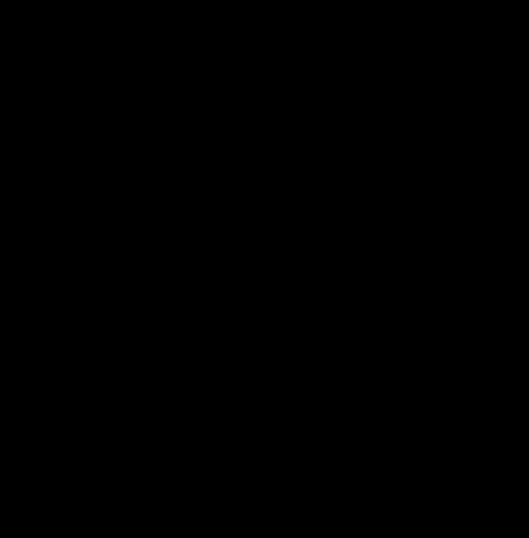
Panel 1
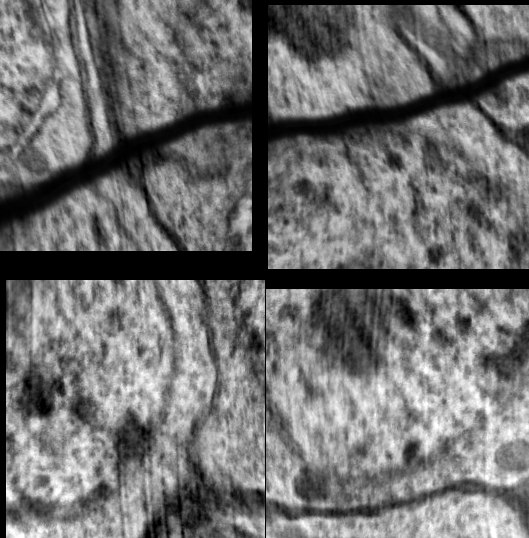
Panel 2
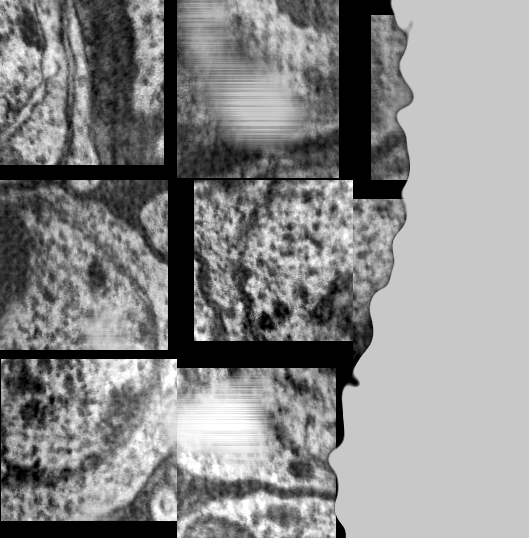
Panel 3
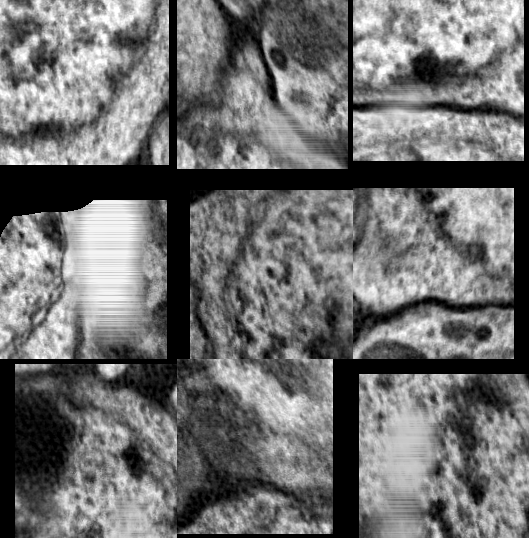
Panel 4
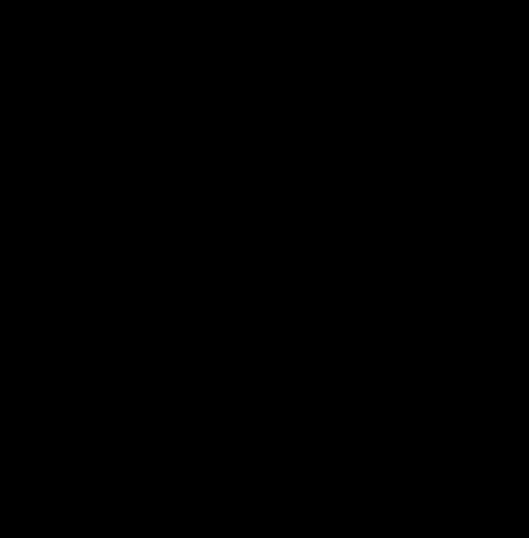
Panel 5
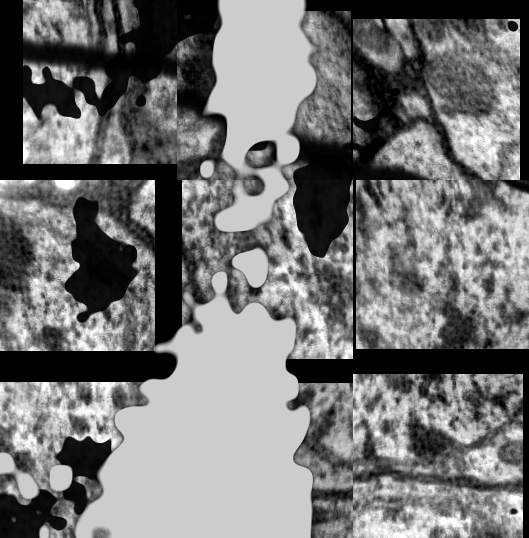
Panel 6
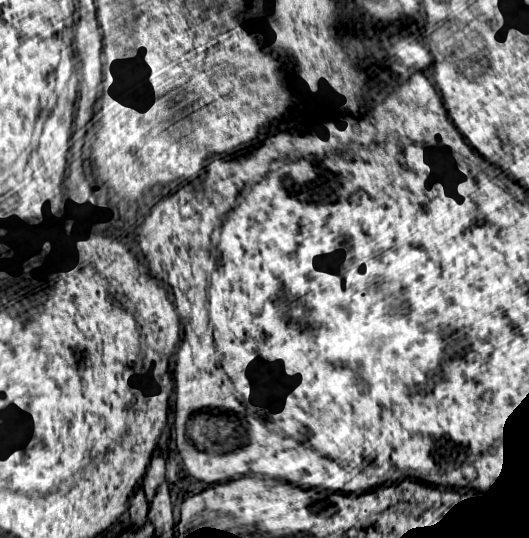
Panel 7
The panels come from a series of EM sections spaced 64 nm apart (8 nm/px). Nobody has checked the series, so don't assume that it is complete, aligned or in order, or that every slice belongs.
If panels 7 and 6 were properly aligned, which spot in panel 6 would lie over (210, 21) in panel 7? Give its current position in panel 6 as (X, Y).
(201, 51)

